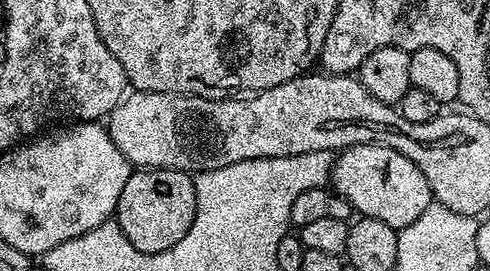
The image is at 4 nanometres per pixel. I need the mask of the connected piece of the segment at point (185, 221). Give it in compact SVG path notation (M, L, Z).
M140 168L128 177L122 196L118 196L114 221L138 252L157 254L174 248L174 244L190 232L195 211L196 193L189 171Z

